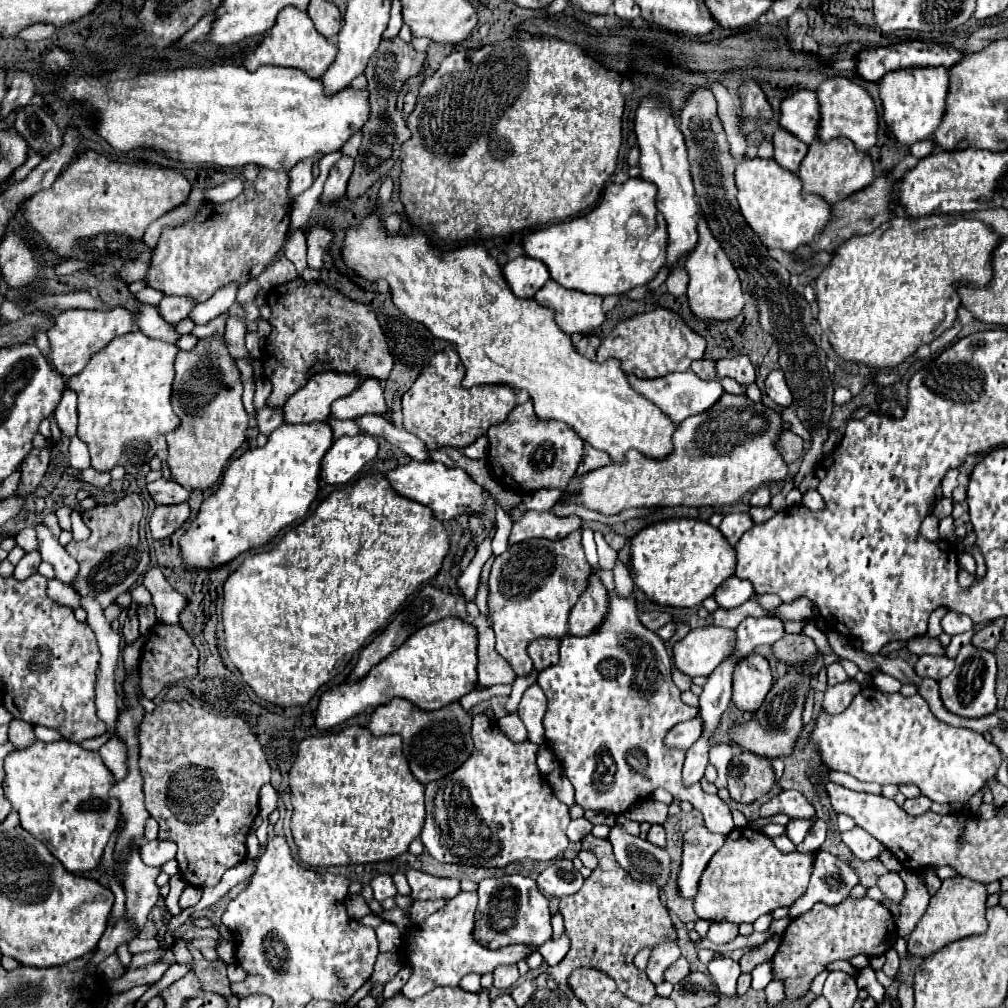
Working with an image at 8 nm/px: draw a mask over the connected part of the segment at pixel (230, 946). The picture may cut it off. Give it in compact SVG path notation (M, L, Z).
M219 940L217 954L219 954L227 964L229 964L229 962L235 962L235 944L229 942L229 940Z

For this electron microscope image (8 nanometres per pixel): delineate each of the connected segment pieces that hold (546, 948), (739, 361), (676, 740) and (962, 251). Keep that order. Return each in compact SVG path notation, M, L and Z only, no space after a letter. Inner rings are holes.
M563 932L559 938L549 938L547 942L543 942L539 946L539 954L543 956L543 960L549 966L559 964L565 958L567 952L569 952L569 936L567 936L567 932Z
M733 356L717 362L717 378L733 378L741 386L755 382L755 368L749 356Z
M693 718L671 728L665 742L671 748L691 748L691 744L695 742L695 738L699 738L699 734L701 734L701 722L699 718Z
M931 214L931 216L923 216L923 218L907 218L907 216L895 216L889 222L885 222L883 226L879 226L875 232L867 234L867 236L855 236L851 240L847 240L843 246L837 248L831 264L819 274L817 282L815 282L815 292L817 292L817 304L819 304L819 324L823 328L823 332L829 338L829 344L835 348L835 352L843 358L843 360L853 360L853 362L861 362L867 366L875 366L875 368L893 368L899 366L903 360L907 360L919 346L923 344L931 344L931 340L935 340L937 336L941 336L945 330L953 328L955 320L957 320L957 308L959 308L959 294L957 288L961 284L965 286L985 286L989 284L989 280L993 278L993 250L997 248L1001 236L997 232L993 232L987 224L983 224L981 220L973 220L973 218L959 218L959 216L949 216L949 214ZM889 230L889 242L883 240L883 234Z

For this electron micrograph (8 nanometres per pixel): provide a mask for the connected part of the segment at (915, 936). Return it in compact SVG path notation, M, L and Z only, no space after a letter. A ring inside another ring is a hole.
M951 876L951 878L943 880L937 894L931 896L931 902L929 902L921 922L917 924L917 930L913 930L911 936L907 938L907 950L913 956L925 958L927 954L941 950L943 946L947 946L955 940L983 934L987 930L985 900L987 900L987 890L985 890L985 884L981 884L981 882L975 882L967 876Z

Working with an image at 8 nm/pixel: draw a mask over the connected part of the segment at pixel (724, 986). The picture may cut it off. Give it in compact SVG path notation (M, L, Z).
M715 956L711 962L709 962L709 974L713 978L713 982L717 984L719 992L723 996L735 996L735 990L737 990L737 978L741 974L739 970L739 962L733 960L733 958L727 958L727 956Z

